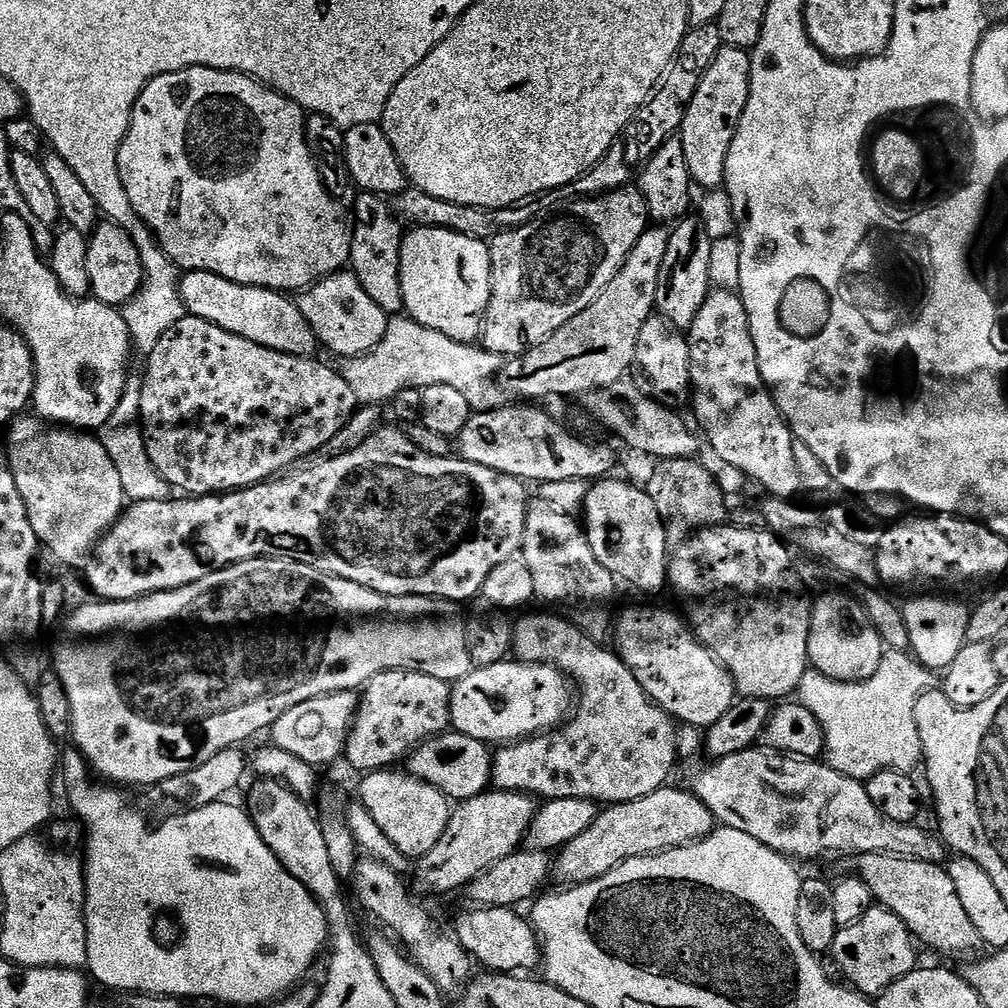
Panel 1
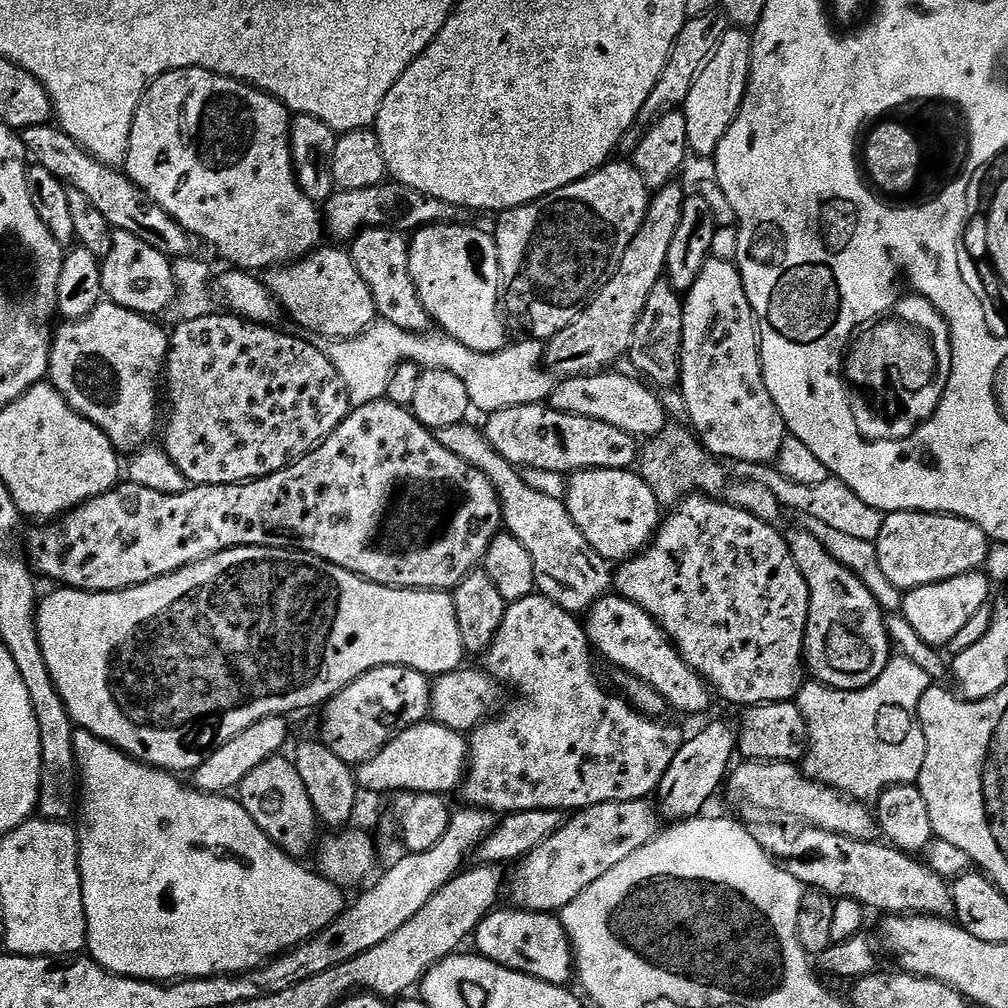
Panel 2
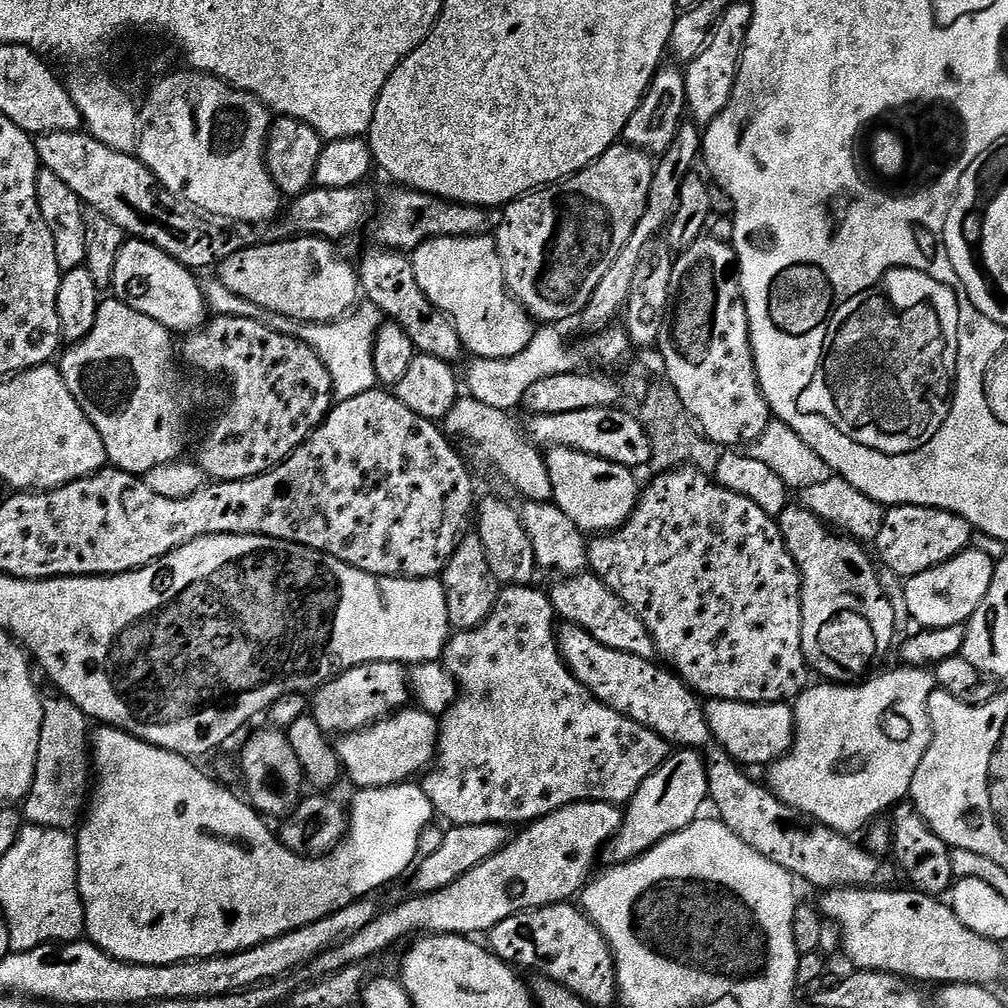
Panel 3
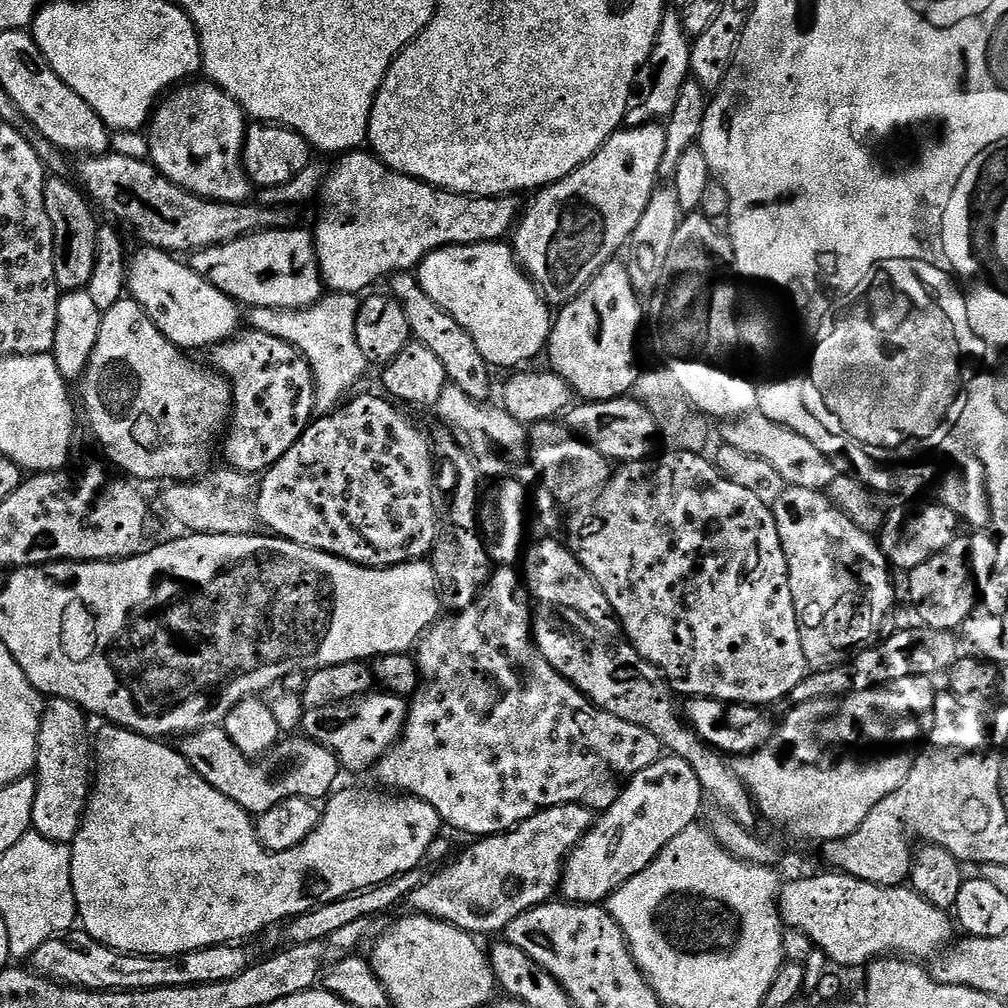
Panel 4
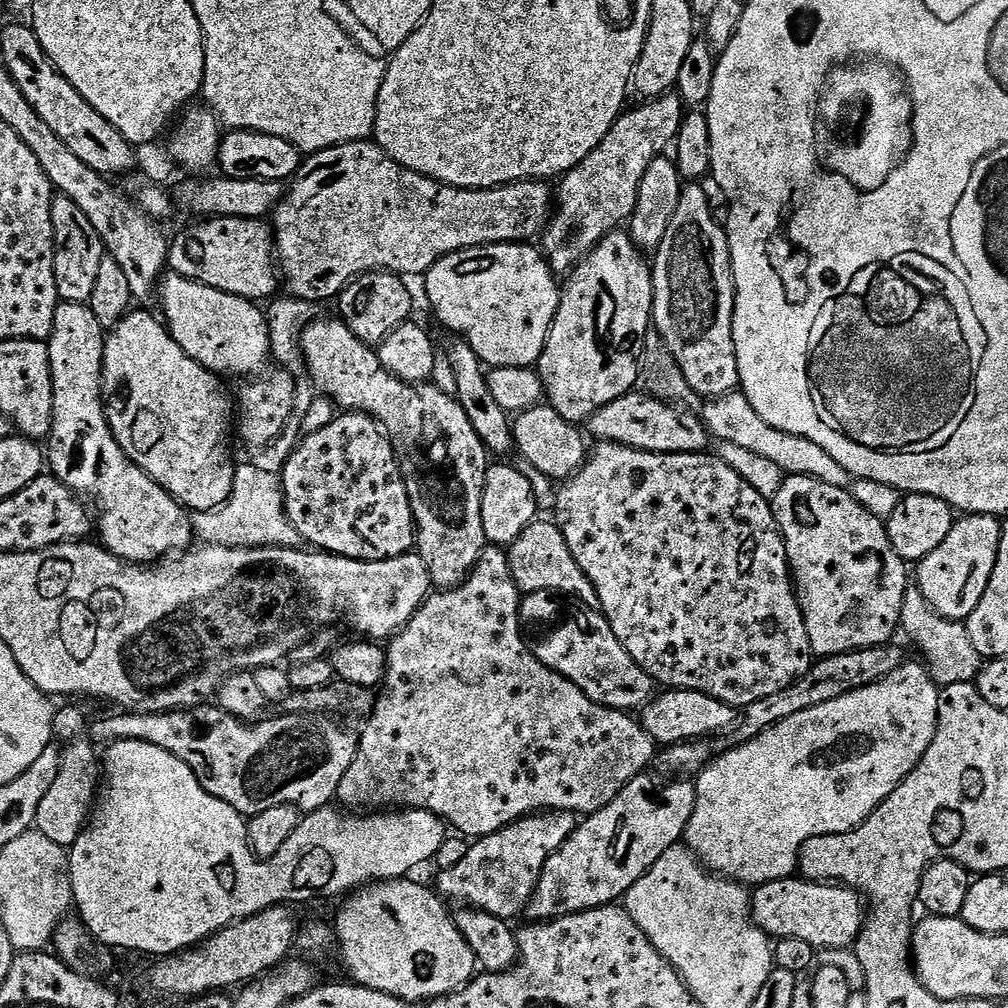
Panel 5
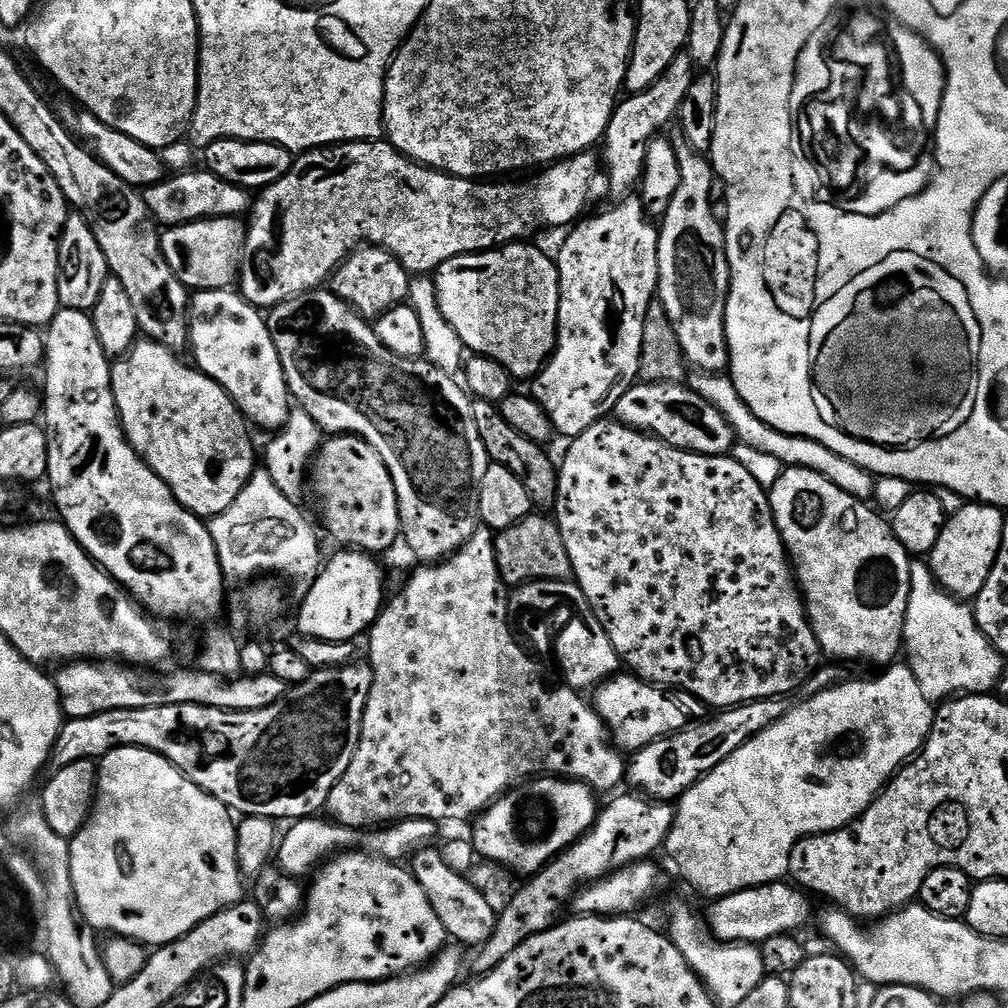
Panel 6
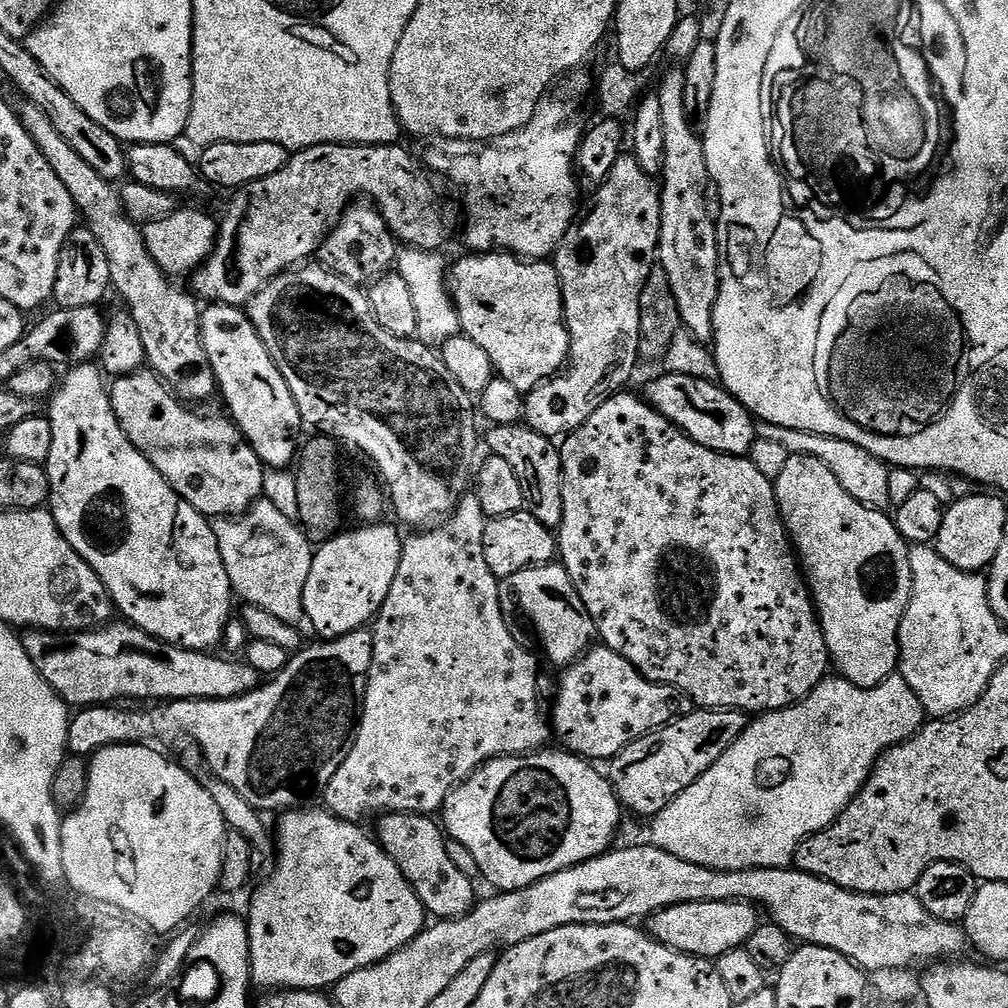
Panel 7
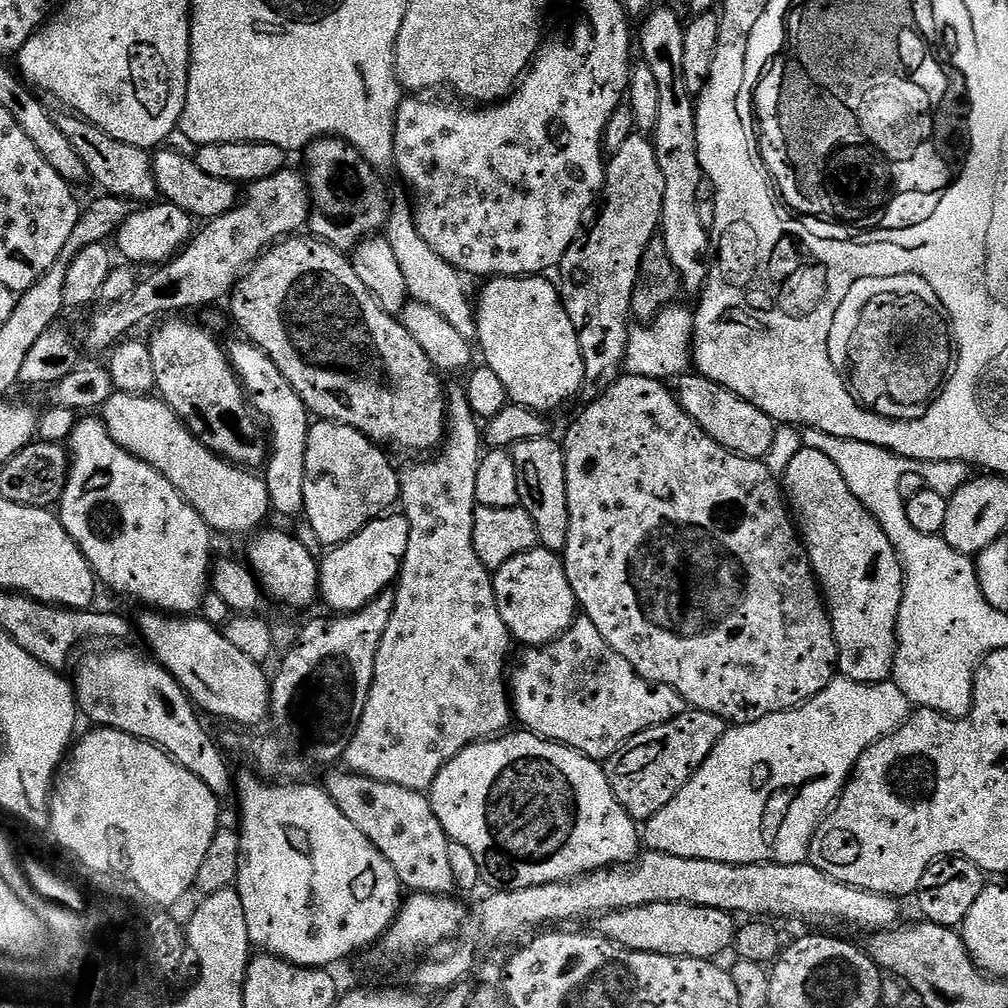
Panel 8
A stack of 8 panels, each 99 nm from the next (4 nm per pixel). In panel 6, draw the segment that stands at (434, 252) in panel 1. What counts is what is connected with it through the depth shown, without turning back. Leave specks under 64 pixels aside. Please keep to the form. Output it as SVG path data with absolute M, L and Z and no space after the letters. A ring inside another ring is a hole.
M517 242L493 248L490 252L455 256L442 262L434 273L438 306L442 314L446 314L446 322L458 330L458 338L462 338L465 349L469 353L496 360L517 381L535 378L556 348L560 275L555 259L534 245L532 242Z

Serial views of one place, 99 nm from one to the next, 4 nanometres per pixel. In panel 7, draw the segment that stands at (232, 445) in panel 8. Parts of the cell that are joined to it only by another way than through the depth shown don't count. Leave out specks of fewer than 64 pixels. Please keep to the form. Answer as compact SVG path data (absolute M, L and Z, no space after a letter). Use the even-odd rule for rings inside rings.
M21 99L14 111L26 134L42 150L50 170L62 178L62 186L70 190L74 198L76 211L83 223L92 231L94 238L102 242L106 250L106 262L110 262L112 288L122 299L128 300L127 311L131 312L134 322L138 322L138 331L142 334L142 346L146 346L146 364L155 372L181 401L204 400L211 392L217 391L216 376L208 365L206 350L202 342L200 329L201 305L195 295L175 288L173 281L154 262L146 242L141 225L135 224L125 216L120 207L120 194L113 181L102 178L93 168L71 148L70 142L54 130L50 118L34 106L34 102ZM113 188L113 189L112 189ZM172 283L172 284L171 284ZM188 295L188 296L187 296ZM197 304L197 305L196 305Z

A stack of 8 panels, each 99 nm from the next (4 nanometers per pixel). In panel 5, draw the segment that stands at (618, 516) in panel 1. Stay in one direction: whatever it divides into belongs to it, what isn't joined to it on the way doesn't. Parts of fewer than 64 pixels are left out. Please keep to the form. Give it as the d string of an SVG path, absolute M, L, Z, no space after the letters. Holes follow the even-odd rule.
M547 402L535 404L525 412L515 413L512 425L512 442L515 451L524 455L524 464L549 476L553 482L563 482L574 475L584 465L586 447L585 433L577 425L566 422L558 410L554 410Z

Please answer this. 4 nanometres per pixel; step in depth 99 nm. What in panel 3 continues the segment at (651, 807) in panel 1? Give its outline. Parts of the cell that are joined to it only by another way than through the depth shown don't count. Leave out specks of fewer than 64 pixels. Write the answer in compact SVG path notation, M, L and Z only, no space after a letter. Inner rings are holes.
M597 800L567 804L541 816L517 831L520 833L517 836L515 833L494 858L486 858L486 862L474 866L474 870L462 874L458 882L450 882L446 890L425 896L413 895L412 900L404 900L386 912L381 911L369 924L362 926L362 930L344 937L333 948L327 948L321 956L304 965L298 976L304 982L315 982L352 964L364 964L371 956L406 939L411 932L472 938L477 935L475 932L491 933L498 922L519 912L532 912L536 908L571 901L575 892L576 895L583 893L593 875L592 867L596 860L598 864L604 848L615 838L623 821L623 811L617 805Z

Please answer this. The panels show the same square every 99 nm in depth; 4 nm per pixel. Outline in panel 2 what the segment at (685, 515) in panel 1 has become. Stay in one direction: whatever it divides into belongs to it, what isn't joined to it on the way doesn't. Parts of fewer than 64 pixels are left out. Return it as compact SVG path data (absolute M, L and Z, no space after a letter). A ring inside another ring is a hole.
M669 423L643 445L638 456L638 474L654 490L654 498L662 506L675 506L686 496L703 494L713 498L721 495L726 480L726 468L713 456L691 427Z

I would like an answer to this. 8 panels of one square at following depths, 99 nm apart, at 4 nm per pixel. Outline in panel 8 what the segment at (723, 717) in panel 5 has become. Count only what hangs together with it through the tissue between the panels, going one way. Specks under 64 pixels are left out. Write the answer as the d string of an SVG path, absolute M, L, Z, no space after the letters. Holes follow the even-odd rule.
M577 615L575 622L554 642L544 644L541 648L525 647L521 652L524 653L520 656L520 665L517 668L515 665L510 672L510 699L515 719L517 721L521 720L524 723L521 725L527 731L534 733L534 735L542 736L544 739L552 741L553 744L565 744L566 747L572 748L576 752L581 752L584 756L591 758L591 760L606 762L622 745L630 742L630 738L642 734L654 726L670 722L675 716L682 715L686 710L684 700L670 686L666 686L665 684L655 685L652 681L639 676L634 670L634 666L630 666L630 662L626 662L626 658L622 658L622 654L615 652L606 642L606 638L602 638L602 634L598 634L598 626L594 626L594 622L590 622L590 618L586 615Z

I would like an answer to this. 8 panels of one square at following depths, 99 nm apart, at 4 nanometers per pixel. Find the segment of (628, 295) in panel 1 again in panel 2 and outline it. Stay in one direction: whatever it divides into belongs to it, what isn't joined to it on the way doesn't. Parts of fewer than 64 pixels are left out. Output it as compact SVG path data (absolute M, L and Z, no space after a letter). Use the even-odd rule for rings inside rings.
M680 182L667 184L649 199L648 213L638 234L634 234L630 246L626 246L626 254L622 254L619 264L600 291L588 301L578 319L547 341L542 357L547 371L560 378L587 376L603 372L629 355L634 326L638 326L646 298L650 298L650 290L654 290L656 283L665 279L670 242L674 242L678 222L682 222L685 199L686 191Z

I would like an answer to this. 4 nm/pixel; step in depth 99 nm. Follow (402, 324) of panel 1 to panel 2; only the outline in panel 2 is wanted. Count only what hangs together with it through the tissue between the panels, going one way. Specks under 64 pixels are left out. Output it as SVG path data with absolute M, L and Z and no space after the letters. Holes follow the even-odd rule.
M377 318L372 321L366 331L357 336L352 336L349 340L331 340L328 336L312 336L311 342L318 350L322 350L322 354L326 354L326 358L330 358L334 370L338 370L342 382L346 382L349 405L355 406L385 399L394 370L405 360L407 363L417 364L421 370L437 368L454 374L454 378L459 378L466 385L466 394L470 394L472 408L475 411L480 411L481 414L487 414L506 410L510 406L543 404L552 395L553 373L542 367L545 345L539 340L523 339L518 341L517 344L516 341L509 343L507 348L497 352L479 352L478 350L470 350L470 346L462 346L462 342L458 342L452 336L445 336L439 330L407 332L406 330L398 330L398 326L394 326L394 322L386 322Z

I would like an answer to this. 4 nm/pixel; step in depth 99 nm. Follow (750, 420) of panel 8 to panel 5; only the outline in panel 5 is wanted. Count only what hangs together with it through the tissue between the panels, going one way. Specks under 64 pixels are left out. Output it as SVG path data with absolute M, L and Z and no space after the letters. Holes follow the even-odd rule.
M633 390L628 395L602 406L586 422L589 433L593 432L600 442L621 444L637 448L643 452L698 452L703 453L710 443L708 427L703 419L692 412L684 412L683 407L665 404L640 390Z

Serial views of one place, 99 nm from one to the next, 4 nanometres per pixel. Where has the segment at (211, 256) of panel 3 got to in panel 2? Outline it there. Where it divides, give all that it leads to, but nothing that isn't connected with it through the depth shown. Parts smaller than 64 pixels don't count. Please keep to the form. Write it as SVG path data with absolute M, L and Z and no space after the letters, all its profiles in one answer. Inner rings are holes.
M55 123L23 129L22 139L35 164L50 170L50 174L58 177L71 191L86 194L115 231L134 234L134 238L142 238L142 242L169 258L187 257L193 251L193 237L173 216L166 214L166 210L153 202L119 167L95 160ZM385 182L378 186L370 186L362 190L345 188L332 193L330 199L323 201L322 219L327 235L333 236L333 241L351 241L365 228L383 228L395 225L405 234L415 233L429 224L455 224L467 221L469 209L459 208L450 202L442 202L431 194L422 194L422 190L414 190L405 184Z

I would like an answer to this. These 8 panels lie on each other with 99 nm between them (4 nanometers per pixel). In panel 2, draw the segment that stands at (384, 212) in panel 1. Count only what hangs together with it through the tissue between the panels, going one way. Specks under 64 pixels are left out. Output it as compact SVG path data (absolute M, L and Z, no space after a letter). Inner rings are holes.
M395 227L365 228L351 241L350 255L362 282L370 286L377 317L394 322L398 330L427 332L433 327L432 315L422 306L422 298L418 298L418 290L410 278L409 243L409 237Z

